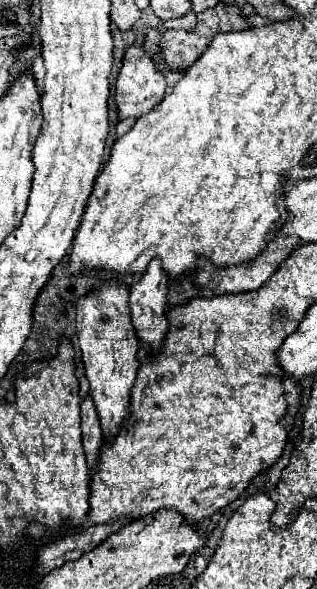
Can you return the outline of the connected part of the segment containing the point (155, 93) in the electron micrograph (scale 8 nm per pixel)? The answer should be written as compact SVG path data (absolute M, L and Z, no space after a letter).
M133 44L123 58L123 68L117 78L117 106L119 118L143 116L151 112L165 94L165 80L157 62L149 54Z

